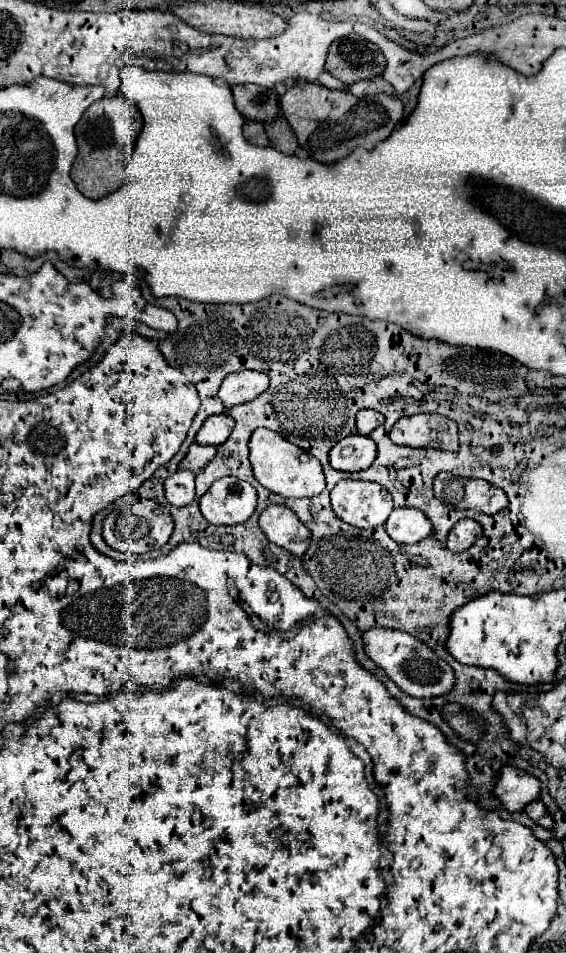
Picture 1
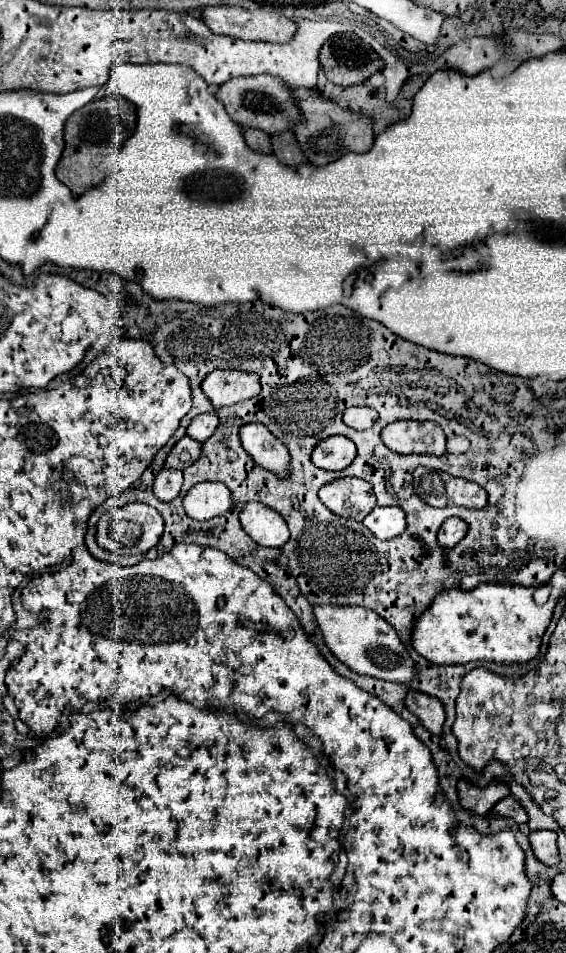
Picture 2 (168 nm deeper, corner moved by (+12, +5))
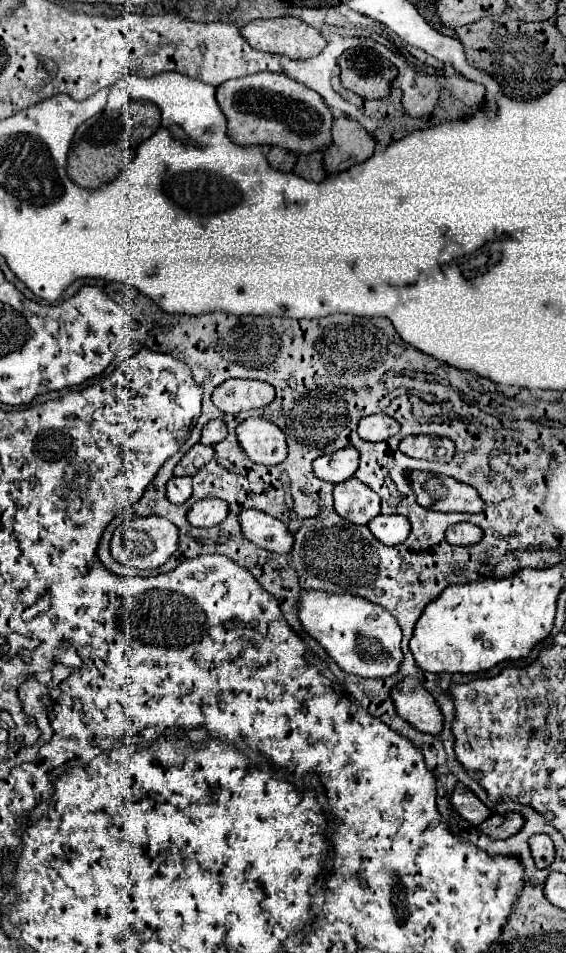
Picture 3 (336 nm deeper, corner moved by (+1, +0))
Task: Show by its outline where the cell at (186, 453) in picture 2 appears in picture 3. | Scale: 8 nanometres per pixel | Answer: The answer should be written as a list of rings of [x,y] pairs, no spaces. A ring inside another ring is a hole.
[[[195,444],[195,446],[181,458],[181,462],[175,466],[173,474],[175,474],[175,476],[195,476],[211,458],[213,458],[213,448],[203,446],[203,444]]]

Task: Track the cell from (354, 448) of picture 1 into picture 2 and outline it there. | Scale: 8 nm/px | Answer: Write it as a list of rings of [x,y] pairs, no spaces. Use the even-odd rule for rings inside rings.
[[[342,435],[322,439],[312,451],[312,463],[326,471],[342,471],[356,457],[356,445]]]

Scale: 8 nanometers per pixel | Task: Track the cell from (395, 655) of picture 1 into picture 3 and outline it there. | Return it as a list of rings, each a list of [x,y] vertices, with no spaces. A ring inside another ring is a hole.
[[[301,590],[299,620],[303,630],[315,638],[347,674],[361,678],[387,678],[397,674],[399,664],[403,662],[403,652],[399,648],[401,628],[397,620],[375,602],[353,594]]]

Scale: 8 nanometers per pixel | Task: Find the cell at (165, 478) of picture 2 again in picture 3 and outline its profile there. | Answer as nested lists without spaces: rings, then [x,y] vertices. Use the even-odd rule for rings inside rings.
[[[171,478],[167,482],[167,498],[173,504],[183,504],[191,496],[191,478]]]

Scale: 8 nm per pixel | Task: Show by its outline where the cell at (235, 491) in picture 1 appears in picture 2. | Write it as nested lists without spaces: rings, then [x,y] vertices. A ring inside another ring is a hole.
[[[220,481],[196,483],[184,497],[186,515],[198,521],[224,515],[232,507],[232,493]]]

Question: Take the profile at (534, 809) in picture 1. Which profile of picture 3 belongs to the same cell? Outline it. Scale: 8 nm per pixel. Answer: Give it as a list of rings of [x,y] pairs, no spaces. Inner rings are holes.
[[[491,814],[485,822],[481,822],[477,826],[477,830],[481,830],[483,834],[487,834],[493,840],[503,840],[503,838],[517,834],[521,830],[521,826],[523,826],[521,814],[507,814],[507,816]]]

